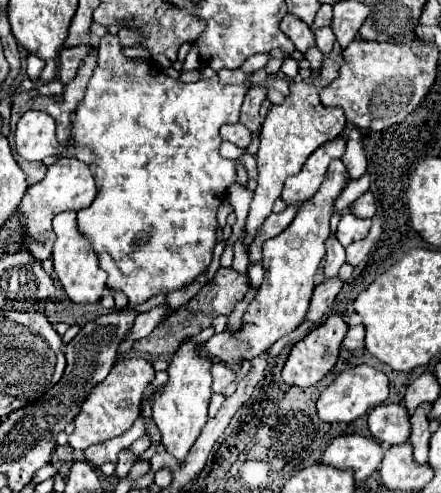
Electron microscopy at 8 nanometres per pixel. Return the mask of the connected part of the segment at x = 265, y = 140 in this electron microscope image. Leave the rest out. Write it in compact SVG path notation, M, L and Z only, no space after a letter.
M336 43L334 49L324 57L322 69L320 69L318 77L314 77L312 83L292 83L288 99L280 105L270 107L266 121L264 121L260 135L258 135L258 139L260 139L260 147L258 147L258 155L256 155L258 187L254 191L254 199L252 199L248 221L246 221L246 241L244 241L246 247L256 237L264 219L272 213L272 205L280 197L286 177L300 173L306 159L318 147L336 139L344 131L344 125L346 125L344 111L340 111L336 107L324 107L320 103L320 97L318 97L320 89L324 89L328 83L332 83L336 79L340 65L342 65L342 49Z

